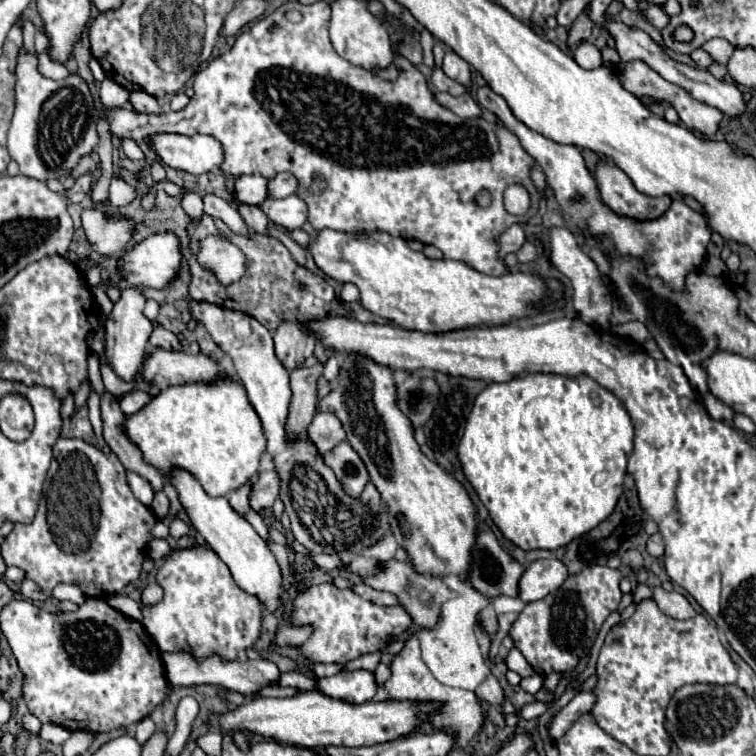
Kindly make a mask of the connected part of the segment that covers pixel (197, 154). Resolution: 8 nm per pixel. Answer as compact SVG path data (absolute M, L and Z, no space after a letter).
M155 135L147 143L157 153L159 161L173 169L181 169L193 175L209 173L223 163L223 145L211 135Z

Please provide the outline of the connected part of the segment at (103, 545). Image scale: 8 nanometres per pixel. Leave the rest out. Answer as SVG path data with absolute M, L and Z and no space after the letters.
M59 437L53 453L59 463L59 471L53 475L53 481L41 499L41 509L29 525L13 525L13 531L1 545L1 557L7 565L21 567L27 573L27 579L33 579L43 591L51 591L59 583L73 583L87 597L119 593L139 577L145 549L151 541L149 529L157 519L151 509L141 501L135 501L135 495L127 489L125 467L115 453L103 453L99 447L71 437Z

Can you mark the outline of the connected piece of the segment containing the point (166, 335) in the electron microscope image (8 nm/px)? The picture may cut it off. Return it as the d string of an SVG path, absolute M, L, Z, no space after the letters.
M155 327L151 337L149 337L149 343L153 347L161 347L161 349L171 349L171 351L181 351L181 343L177 339L177 335L173 335L171 331L163 329L163 327Z

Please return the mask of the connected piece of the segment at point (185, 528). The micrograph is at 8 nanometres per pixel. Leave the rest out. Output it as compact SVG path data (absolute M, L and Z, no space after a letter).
M175 519L175 521L171 521L171 525L169 525L169 535L175 537L175 539L179 539L179 537L183 537L183 535L191 535L191 533L189 533L189 525L187 525L185 521L181 521L181 519Z

